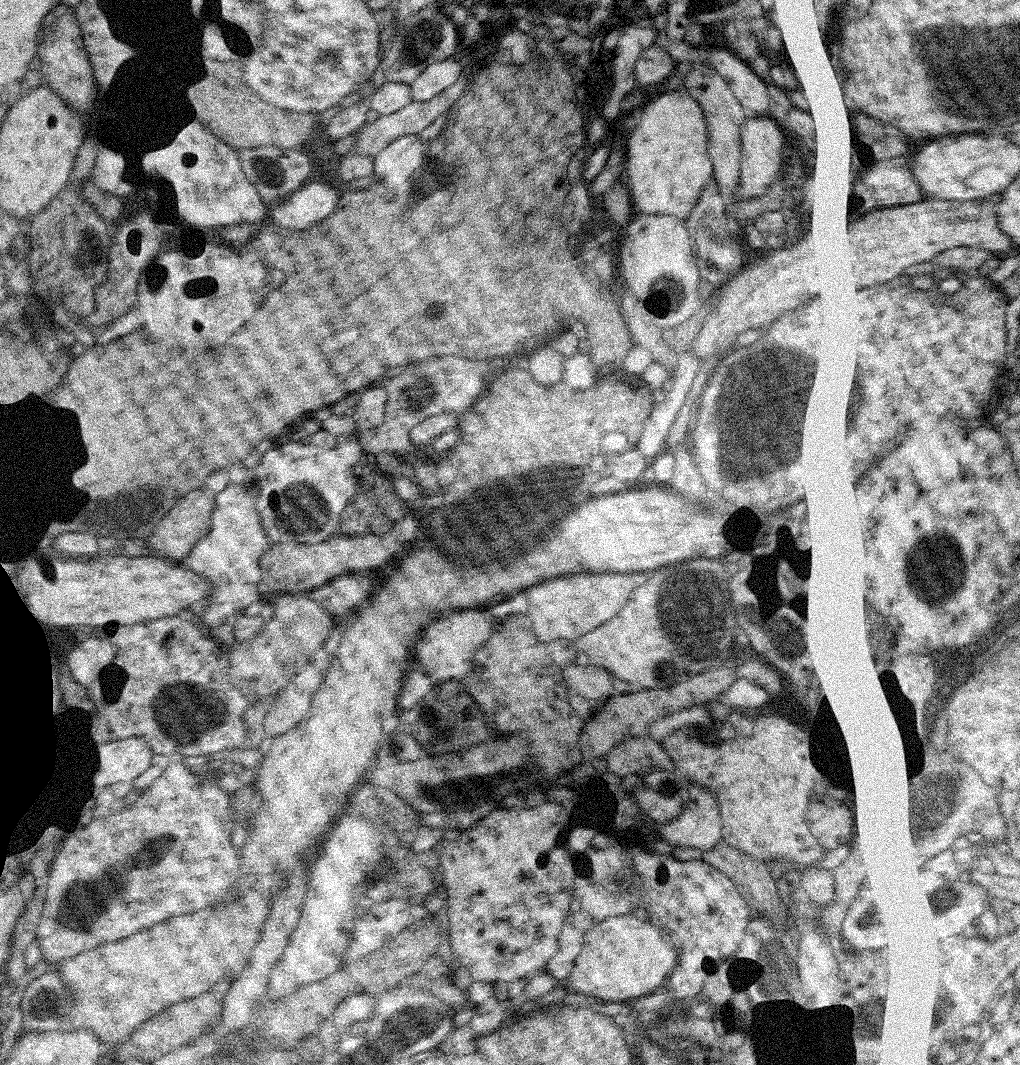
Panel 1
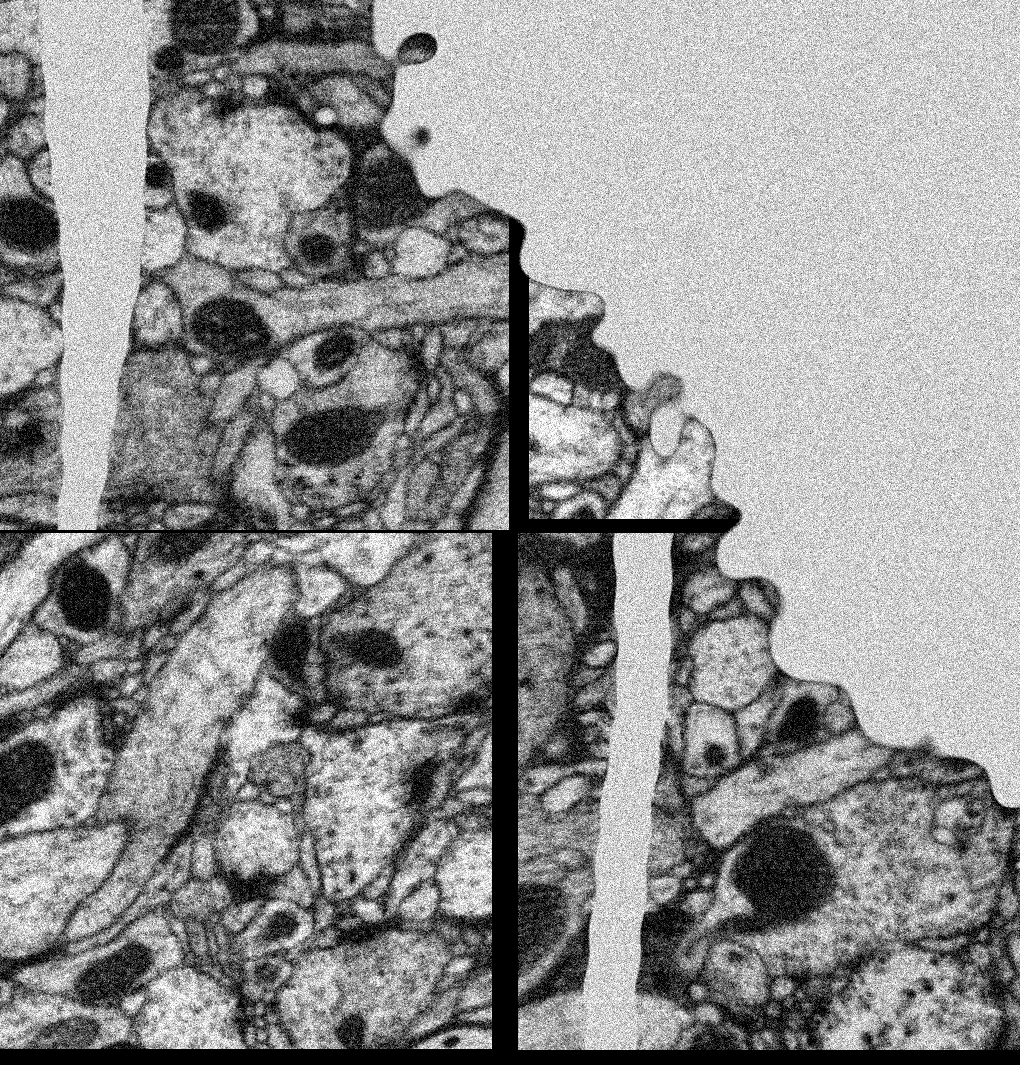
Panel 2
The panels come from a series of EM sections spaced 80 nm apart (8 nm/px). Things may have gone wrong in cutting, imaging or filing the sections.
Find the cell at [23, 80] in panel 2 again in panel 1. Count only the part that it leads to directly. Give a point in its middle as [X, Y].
[594, 684]

